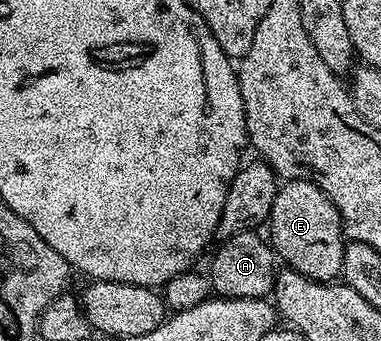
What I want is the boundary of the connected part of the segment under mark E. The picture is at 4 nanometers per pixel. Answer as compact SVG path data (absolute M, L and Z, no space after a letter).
M305 178L285 181L274 196L271 226L270 245L287 269L297 270L315 282L335 282L341 277L346 241L344 225L340 222L338 208L334 208L320 186L307 182Z

